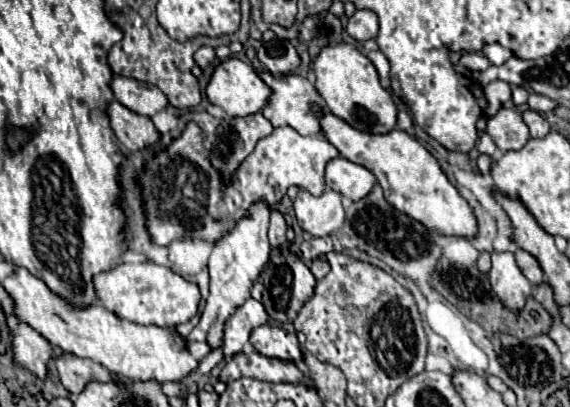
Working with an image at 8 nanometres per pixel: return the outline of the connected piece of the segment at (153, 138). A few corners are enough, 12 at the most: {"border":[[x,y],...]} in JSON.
{"border":[[109,105],[121,149],[135,153],[159,143],[149,117]]}

